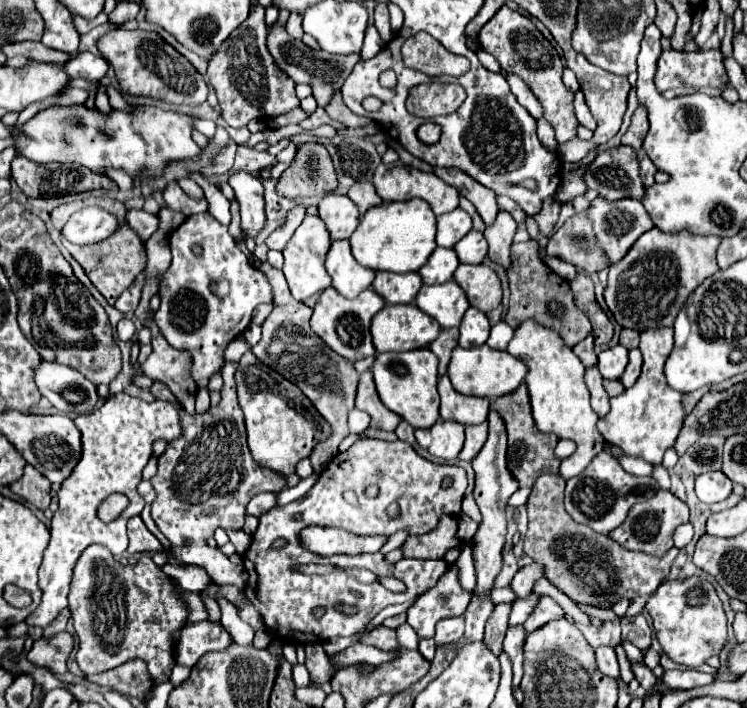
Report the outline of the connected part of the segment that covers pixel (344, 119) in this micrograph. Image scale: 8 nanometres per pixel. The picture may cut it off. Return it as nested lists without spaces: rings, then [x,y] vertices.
[[[339,90],[333,94],[331,102],[325,106],[325,112],[327,112],[333,120],[337,120],[337,122],[341,122],[343,126],[349,126],[349,128],[359,128],[359,126],[371,124],[369,118],[361,118],[361,116],[353,114],[353,112],[343,104],[343,96],[341,96]]]

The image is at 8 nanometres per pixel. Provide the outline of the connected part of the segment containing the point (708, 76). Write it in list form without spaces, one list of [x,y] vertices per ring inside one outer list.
[[[663,50],[657,60],[655,84],[661,92],[677,86],[723,86],[727,74],[723,68],[723,54],[719,50],[677,54],[675,50]]]

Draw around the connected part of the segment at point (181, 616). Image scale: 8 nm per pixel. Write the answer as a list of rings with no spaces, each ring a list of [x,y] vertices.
[[[89,546],[73,568],[69,610],[79,638],[77,664],[81,672],[97,674],[127,660],[143,658],[155,684],[169,680],[175,666],[171,634],[185,624],[187,610],[181,594],[149,556],[143,556],[135,566],[123,566],[113,560],[105,546]]]

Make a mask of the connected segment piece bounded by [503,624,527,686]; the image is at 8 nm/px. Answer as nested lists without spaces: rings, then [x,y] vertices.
[[[523,624],[517,626],[509,626],[505,642],[503,642],[503,650],[509,654],[511,662],[513,662],[513,686],[519,686],[521,676],[523,676],[523,644],[525,644],[525,628]]]

